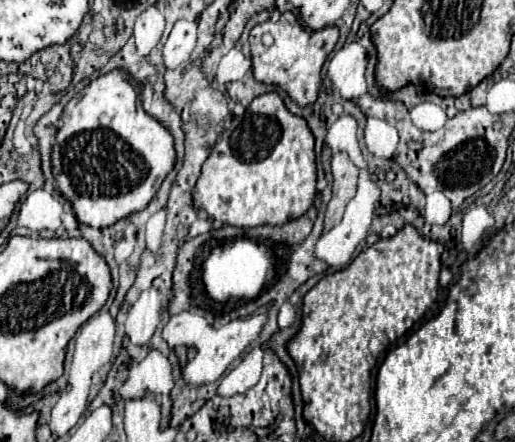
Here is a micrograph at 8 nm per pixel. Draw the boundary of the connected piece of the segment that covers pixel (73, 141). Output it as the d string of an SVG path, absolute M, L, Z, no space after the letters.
M111 70L99 78L95 78L89 86L85 86L63 110L61 116L63 126L55 136L53 146L53 174L57 180L57 192L65 196L77 214L77 220L93 226L93 228L107 228L115 222L131 216L133 212L143 210L157 190L161 188L163 180L175 166L175 148L173 148L173 134L153 116L143 110L141 92L125 70Z

